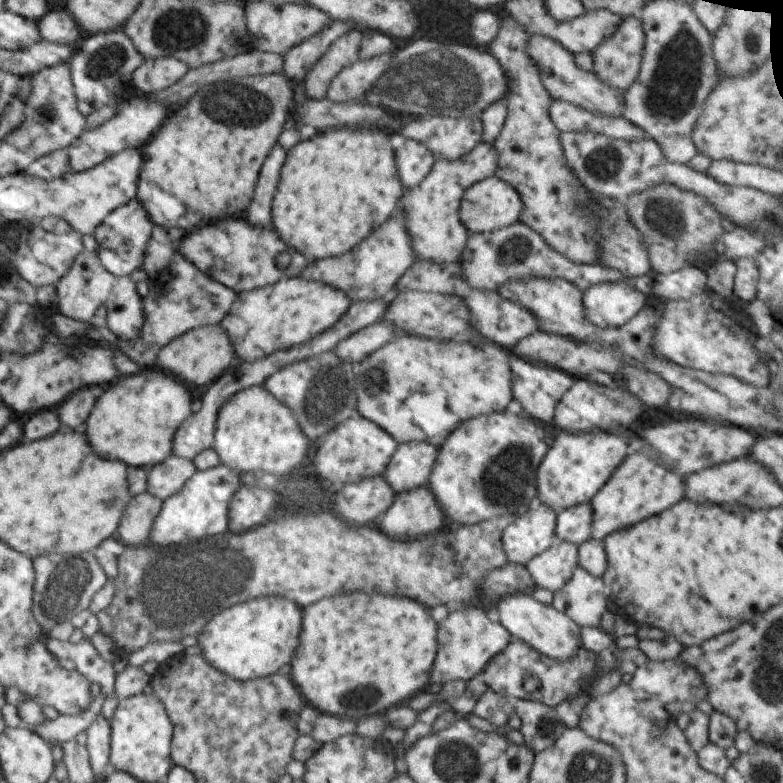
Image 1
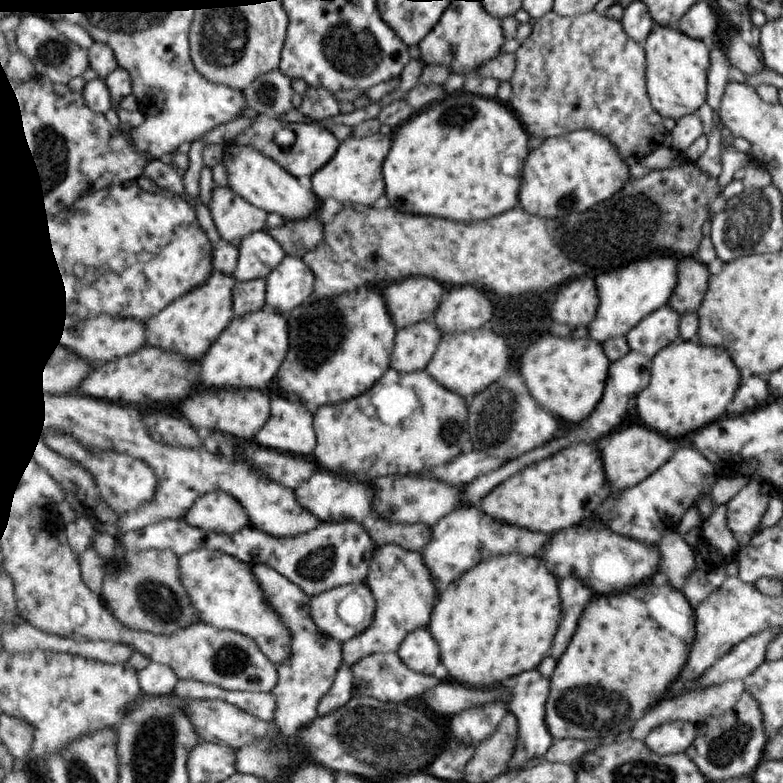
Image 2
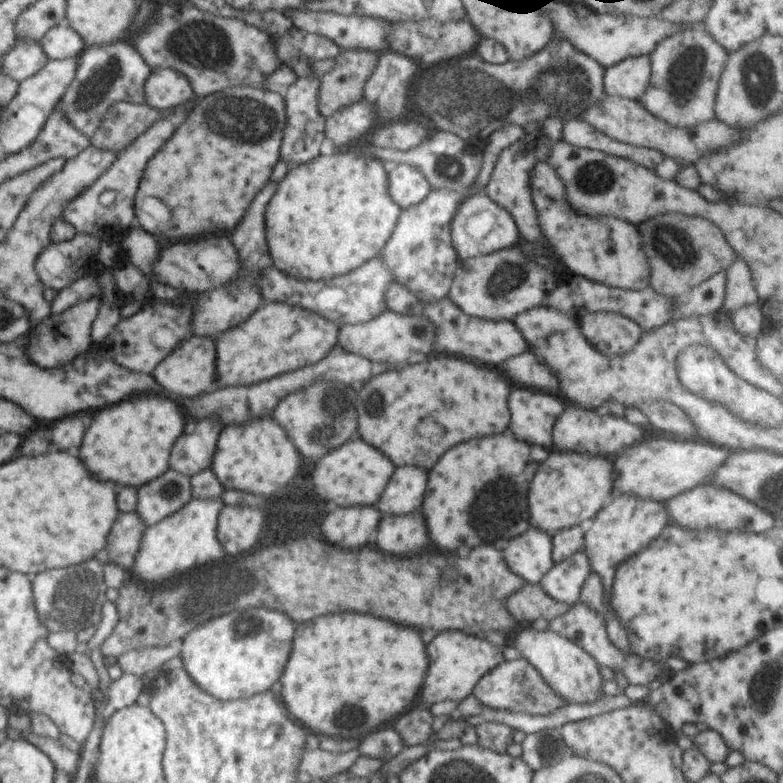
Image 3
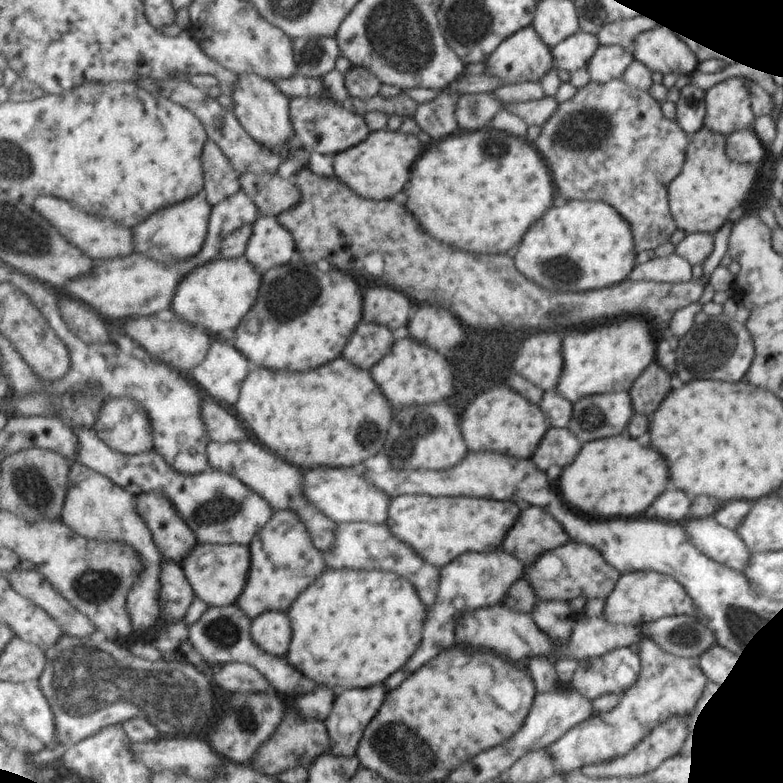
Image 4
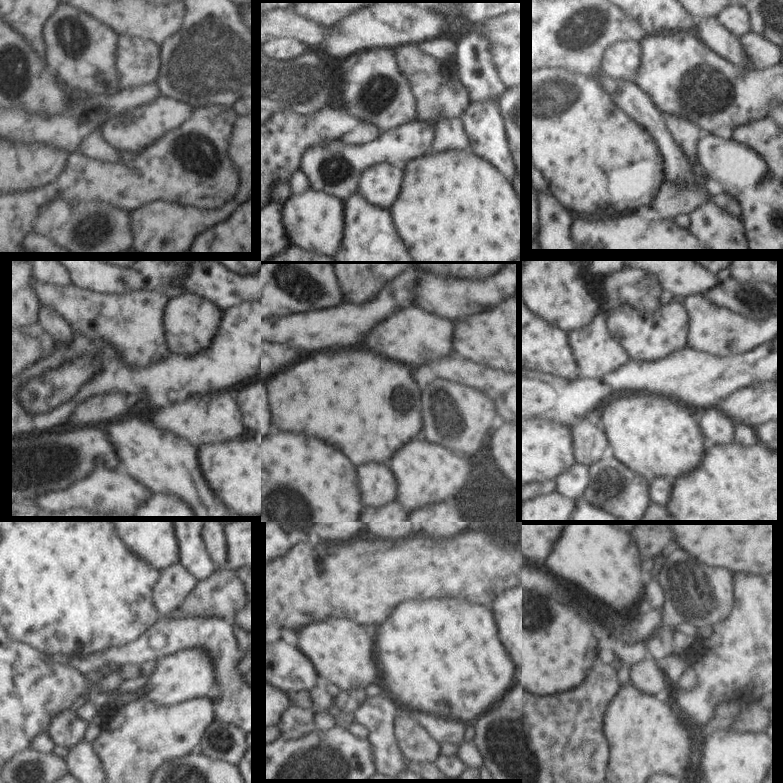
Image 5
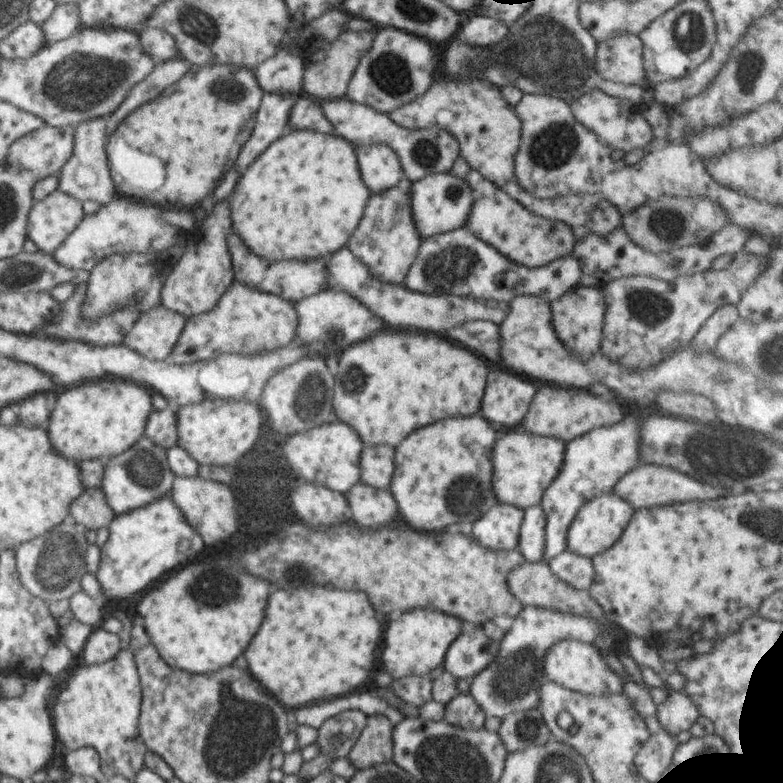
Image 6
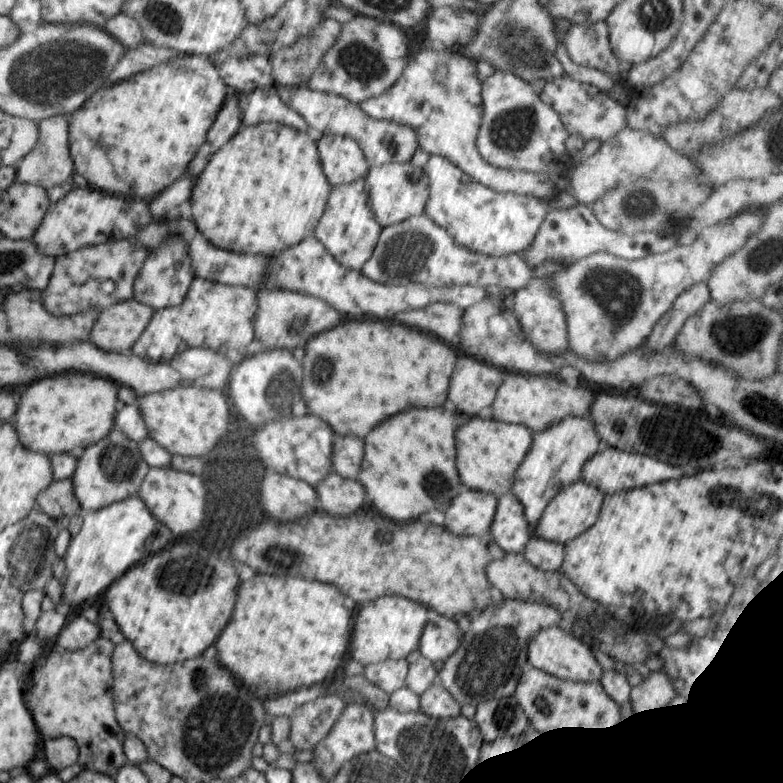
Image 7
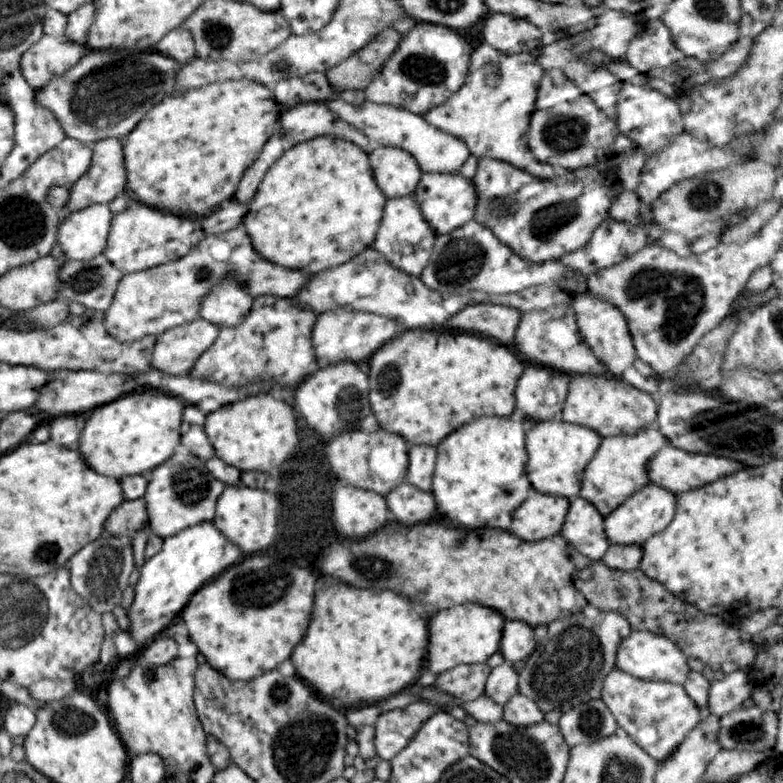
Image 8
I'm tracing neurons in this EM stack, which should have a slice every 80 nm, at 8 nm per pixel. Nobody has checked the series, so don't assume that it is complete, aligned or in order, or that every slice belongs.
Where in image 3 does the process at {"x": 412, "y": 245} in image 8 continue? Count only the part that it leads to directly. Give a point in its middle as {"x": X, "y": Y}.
{"x": 421, "y": 254}

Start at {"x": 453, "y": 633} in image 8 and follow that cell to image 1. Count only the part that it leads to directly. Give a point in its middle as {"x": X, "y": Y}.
{"x": 467, "y": 641}

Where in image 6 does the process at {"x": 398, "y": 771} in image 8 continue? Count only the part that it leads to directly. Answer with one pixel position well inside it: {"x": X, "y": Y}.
{"x": 375, "y": 748}

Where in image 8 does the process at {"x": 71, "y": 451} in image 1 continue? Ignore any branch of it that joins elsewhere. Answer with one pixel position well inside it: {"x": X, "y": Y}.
{"x": 30, "y": 513}

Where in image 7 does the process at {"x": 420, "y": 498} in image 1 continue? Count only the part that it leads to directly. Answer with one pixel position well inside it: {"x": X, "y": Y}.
{"x": 340, "y": 497}

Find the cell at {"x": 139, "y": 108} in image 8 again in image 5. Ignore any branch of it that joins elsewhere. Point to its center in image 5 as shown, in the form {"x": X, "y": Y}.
{"x": 682, "y": 77}

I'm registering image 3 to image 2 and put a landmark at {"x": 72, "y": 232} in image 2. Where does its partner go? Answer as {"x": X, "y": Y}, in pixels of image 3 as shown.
{"x": 745, "y": 611}

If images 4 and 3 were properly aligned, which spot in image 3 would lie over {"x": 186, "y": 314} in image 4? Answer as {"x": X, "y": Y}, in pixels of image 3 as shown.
{"x": 586, "y": 465}

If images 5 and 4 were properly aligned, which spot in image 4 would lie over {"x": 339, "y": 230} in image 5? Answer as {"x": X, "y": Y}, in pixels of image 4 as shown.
{"x": 250, "y": 571}

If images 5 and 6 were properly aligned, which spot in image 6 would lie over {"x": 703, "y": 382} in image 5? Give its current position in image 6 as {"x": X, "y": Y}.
{"x": 52, "y": 361}

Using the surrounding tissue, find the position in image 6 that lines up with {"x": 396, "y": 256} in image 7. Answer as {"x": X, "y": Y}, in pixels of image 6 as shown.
{"x": 430, "y": 272}

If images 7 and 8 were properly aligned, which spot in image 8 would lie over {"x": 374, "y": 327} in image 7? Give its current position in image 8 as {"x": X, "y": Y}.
{"x": 439, "y": 332}

